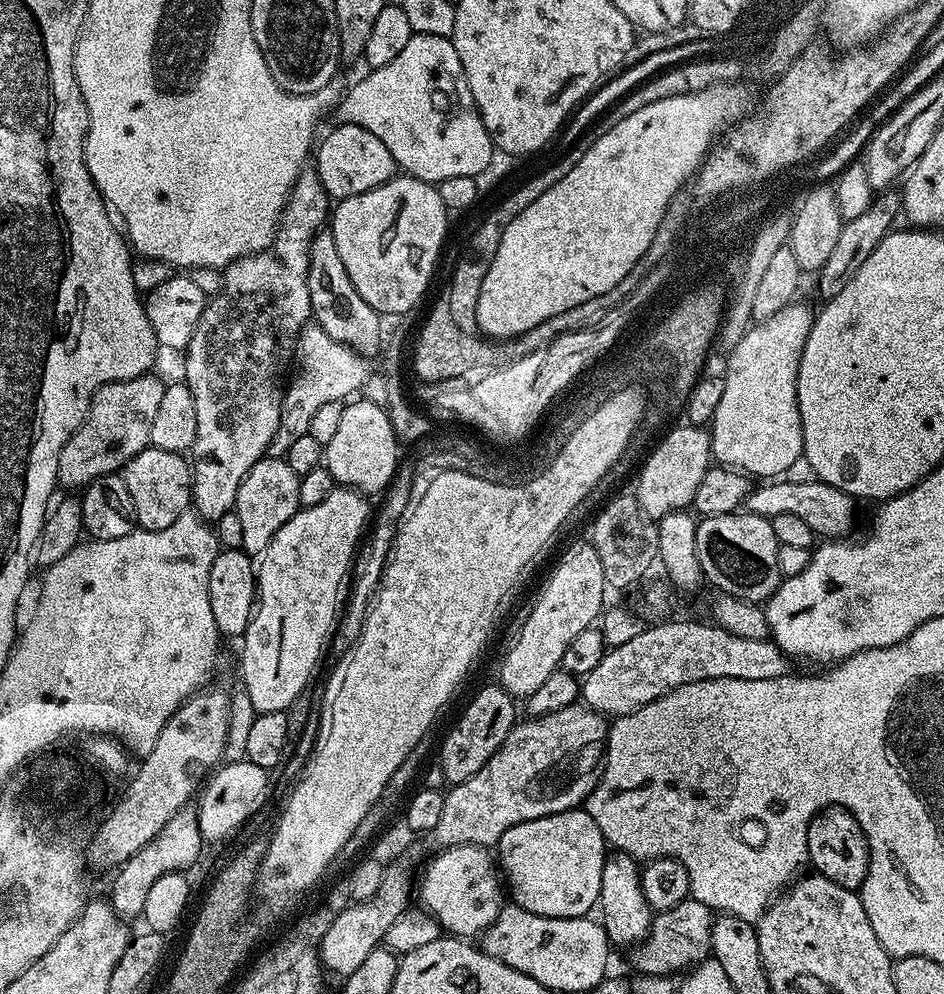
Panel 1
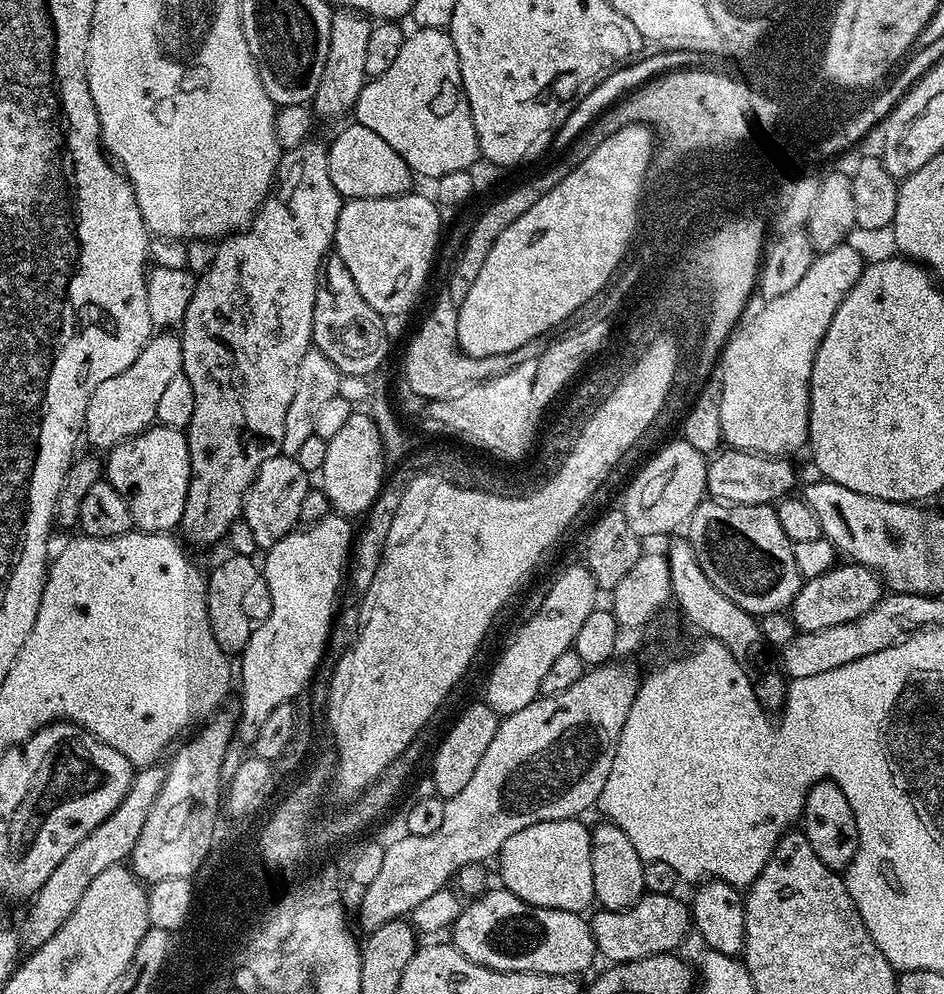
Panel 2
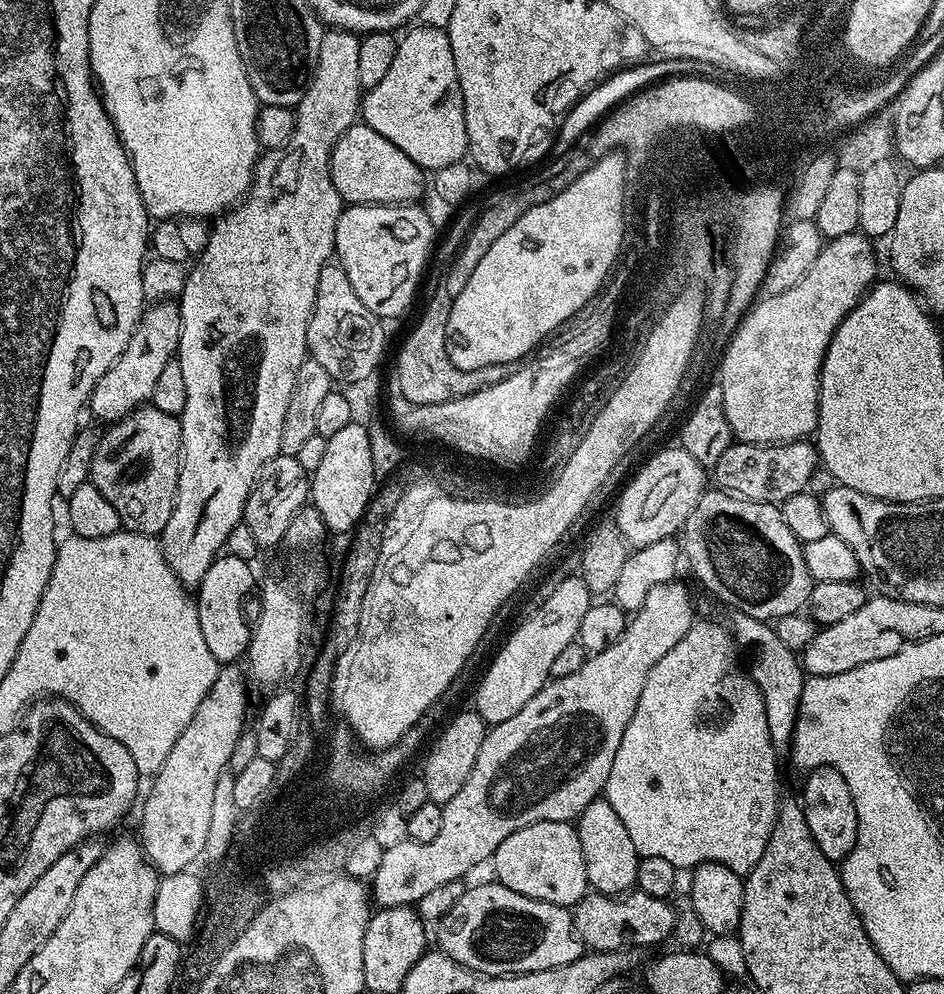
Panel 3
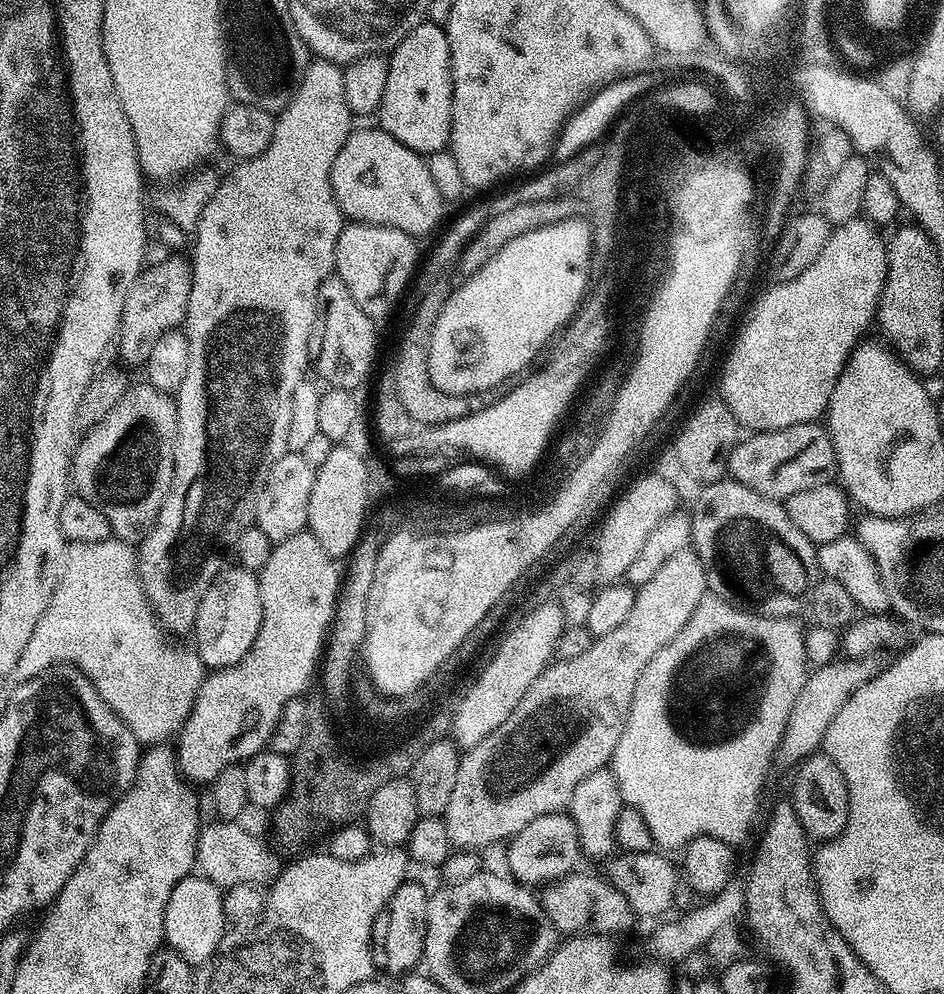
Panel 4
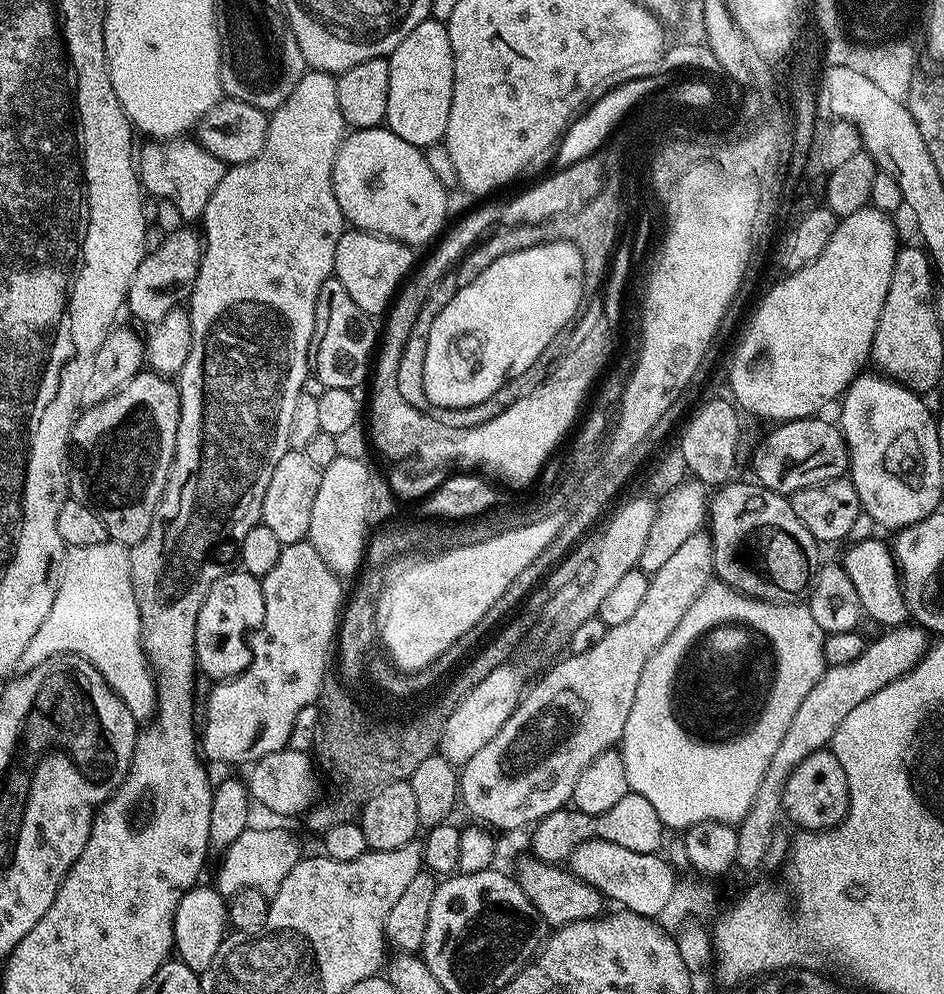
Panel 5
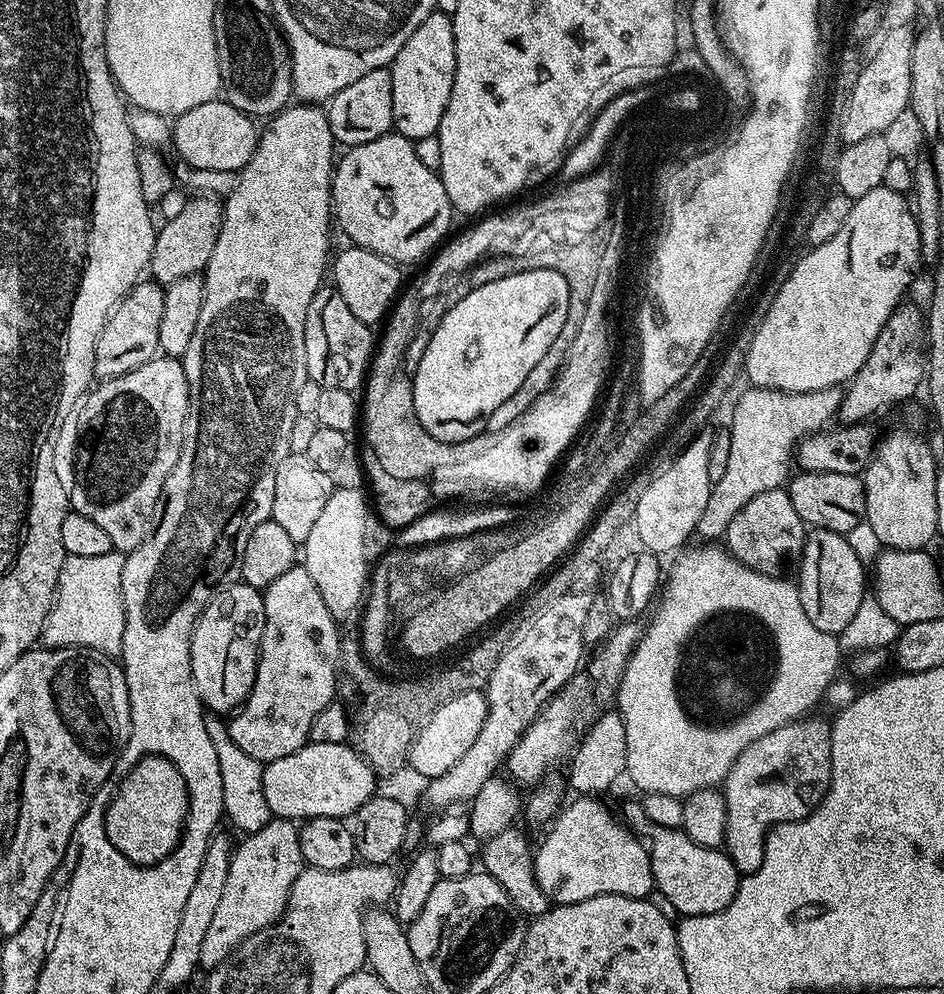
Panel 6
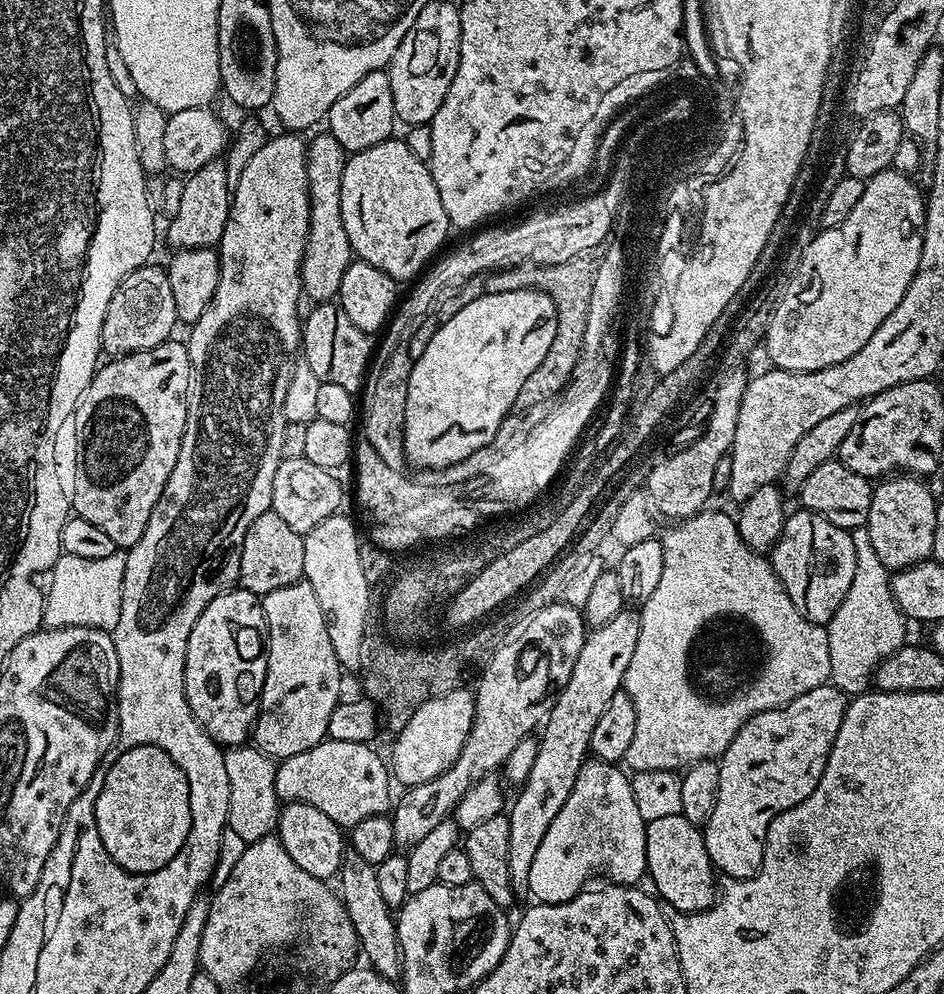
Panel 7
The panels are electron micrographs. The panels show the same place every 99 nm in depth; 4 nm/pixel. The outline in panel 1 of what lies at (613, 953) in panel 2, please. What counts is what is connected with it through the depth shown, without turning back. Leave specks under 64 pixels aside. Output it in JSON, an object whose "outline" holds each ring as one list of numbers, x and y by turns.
{"outline":[[687,898,677,900,673,908,657,911,648,934,631,949,632,964,637,973,646,976,675,977,675,972,691,969,709,955,712,946,713,909,702,902]]}

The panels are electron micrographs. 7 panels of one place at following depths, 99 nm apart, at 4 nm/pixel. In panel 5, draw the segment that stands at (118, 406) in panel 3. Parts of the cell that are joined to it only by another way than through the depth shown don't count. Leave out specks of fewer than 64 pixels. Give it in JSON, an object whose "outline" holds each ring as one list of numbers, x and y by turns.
{"outline":[[180,226,177,232,169,231,165,235,164,241,158,250,147,253,144,261,138,266,138,270,134,274,134,278,128,287,128,298,126,301,127,311,132,311,140,320,145,320,145,325,151,326,157,324,162,318,162,314,166,314,166,310,175,307,181,300,180,295,187,293,192,285,196,282,196,275,200,269,200,259,204,256,204,246,202,236,199,231,191,232,191,227]]}

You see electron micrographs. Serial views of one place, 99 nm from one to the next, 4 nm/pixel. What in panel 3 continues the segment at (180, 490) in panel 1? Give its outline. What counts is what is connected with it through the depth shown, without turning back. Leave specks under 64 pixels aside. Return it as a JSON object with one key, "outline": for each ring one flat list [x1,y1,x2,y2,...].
{"outline":[[139,406,133,408,127,416,115,421,112,429,101,435,94,450,90,482,118,510,121,525,129,532,143,536,159,537,164,531,166,522,170,522,172,507,176,501,176,487,180,473,180,422,179,419,166,414,158,408]]}

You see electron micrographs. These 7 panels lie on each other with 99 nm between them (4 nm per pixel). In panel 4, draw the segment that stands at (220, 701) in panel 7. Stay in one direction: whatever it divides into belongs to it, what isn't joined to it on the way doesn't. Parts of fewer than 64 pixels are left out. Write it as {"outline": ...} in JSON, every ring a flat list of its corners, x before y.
{"outline":[[239,566,228,567,221,567,210,582,206,594,202,594,194,625,194,647,208,670,237,664,250,650,250,646,254,646,254,638,258,638,258,630,262,626,262,594,257,573,248,572]]}

